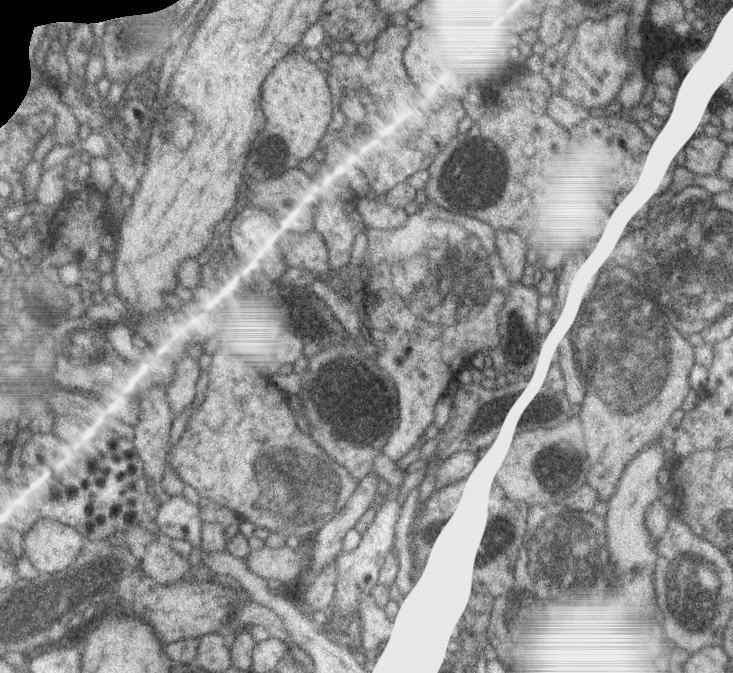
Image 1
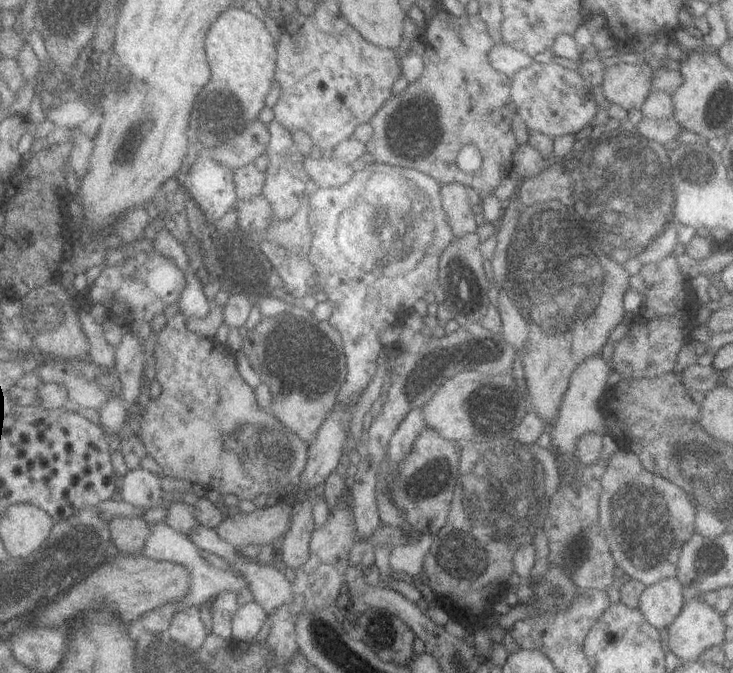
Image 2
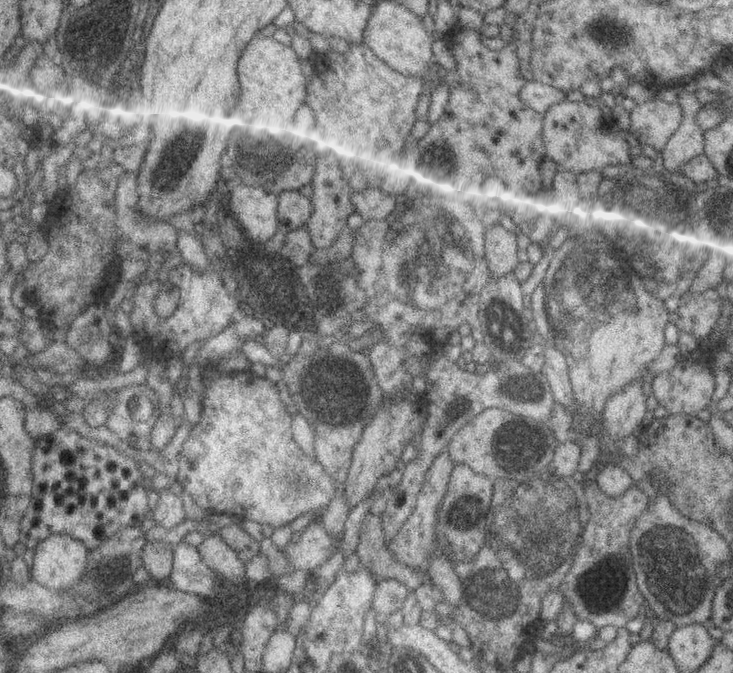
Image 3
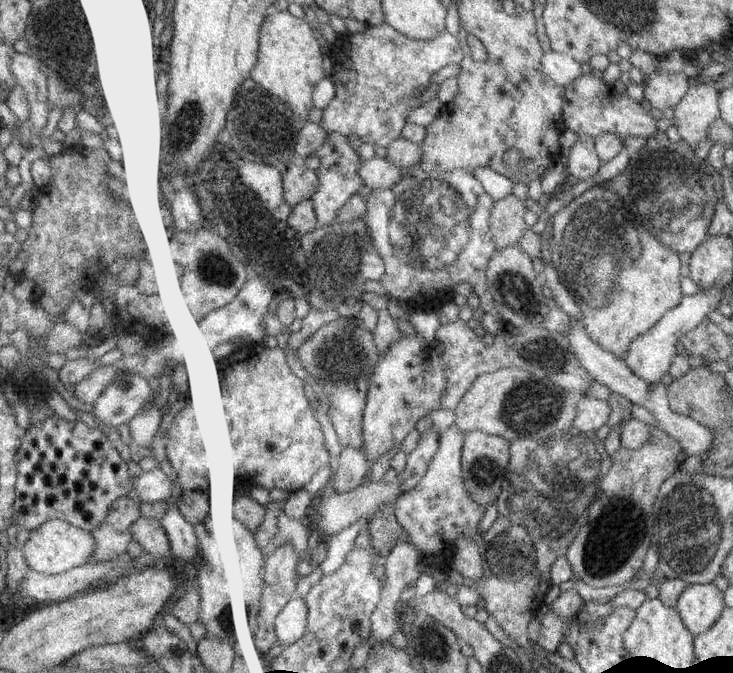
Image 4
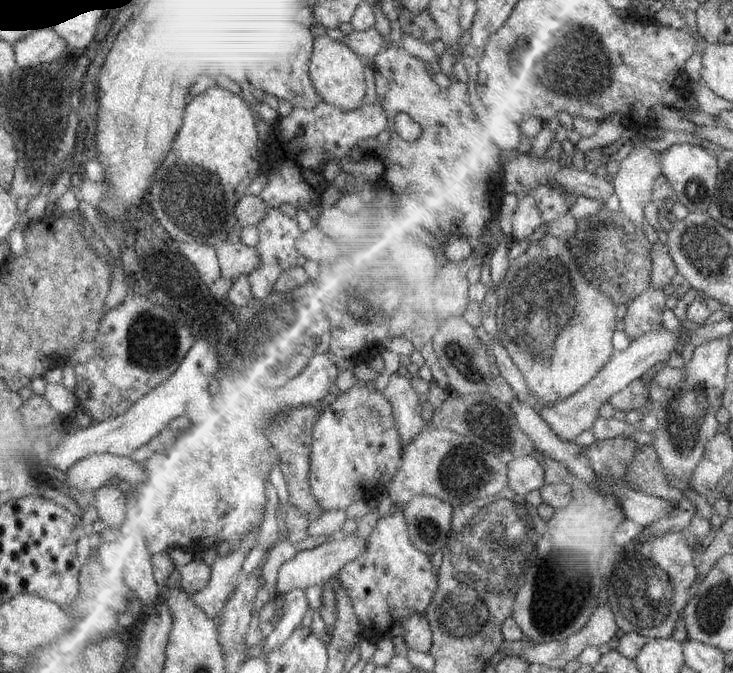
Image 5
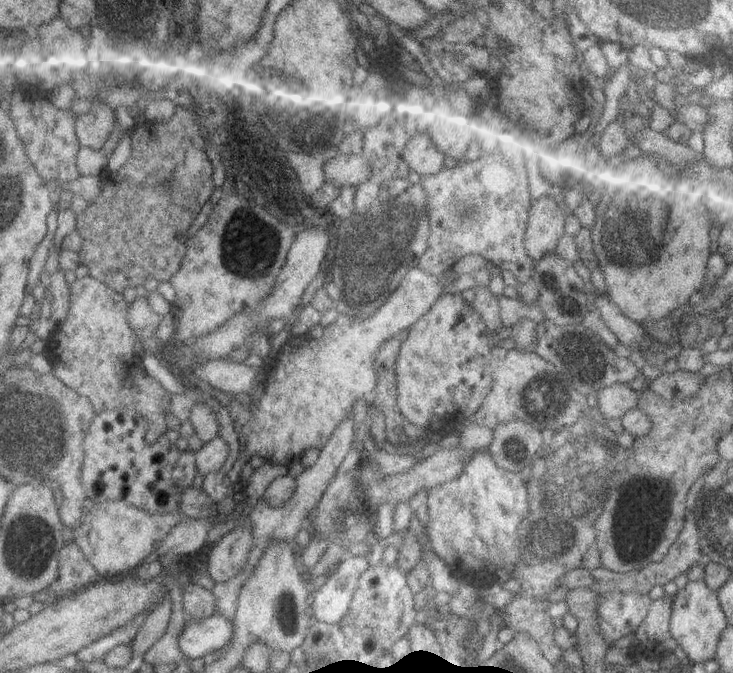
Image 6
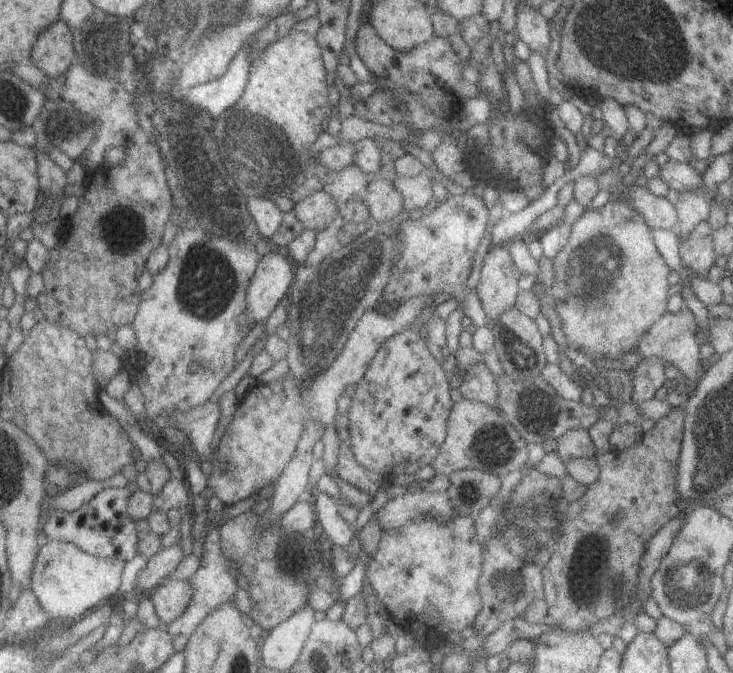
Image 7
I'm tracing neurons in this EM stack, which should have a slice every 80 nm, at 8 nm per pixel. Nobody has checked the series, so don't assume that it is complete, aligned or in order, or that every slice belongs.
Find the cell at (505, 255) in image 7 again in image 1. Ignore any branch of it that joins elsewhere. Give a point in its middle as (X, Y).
(514, 248)

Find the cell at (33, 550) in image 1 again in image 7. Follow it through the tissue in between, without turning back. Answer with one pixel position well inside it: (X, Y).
(69, 583)

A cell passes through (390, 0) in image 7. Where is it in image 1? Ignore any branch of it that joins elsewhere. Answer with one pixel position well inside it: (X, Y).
(432, 62)

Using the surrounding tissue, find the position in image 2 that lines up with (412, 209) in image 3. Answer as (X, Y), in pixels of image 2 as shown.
(372, 175)

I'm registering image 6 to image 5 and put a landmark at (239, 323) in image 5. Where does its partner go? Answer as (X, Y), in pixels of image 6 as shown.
(337, 232)

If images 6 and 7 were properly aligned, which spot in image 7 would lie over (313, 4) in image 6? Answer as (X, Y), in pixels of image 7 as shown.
(287, 51)

